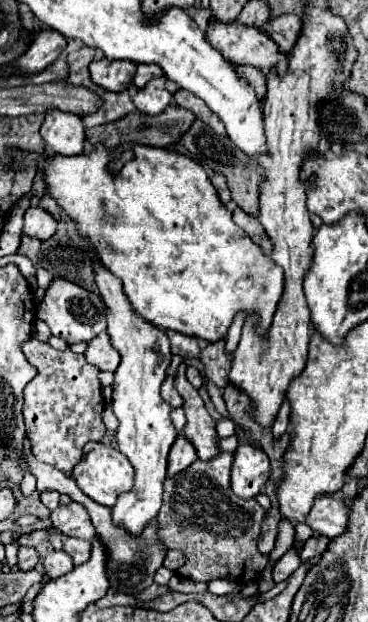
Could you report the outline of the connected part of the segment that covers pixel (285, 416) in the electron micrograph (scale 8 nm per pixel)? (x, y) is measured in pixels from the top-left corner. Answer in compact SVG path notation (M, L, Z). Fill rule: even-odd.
M285 396L284 402L278 412L277 418L272 427L272 433L274 439L280 438L284 433L286 433L289 426L289 415L290 415L290 404Z

